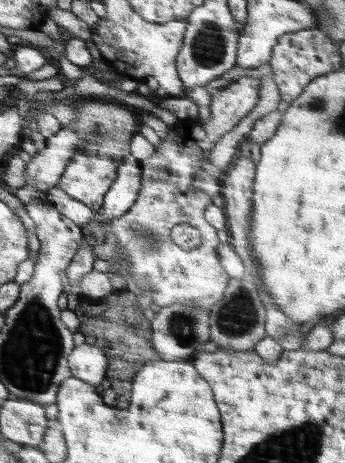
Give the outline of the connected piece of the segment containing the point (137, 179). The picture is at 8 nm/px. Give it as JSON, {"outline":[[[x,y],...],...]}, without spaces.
{"outline":[[[132,154],[121,164],[116,180],[105,193],[104,206],[99,210],[104,220],[110,222],[125,214],[137,200],[142,187],[142,170],[140,161]]]}

